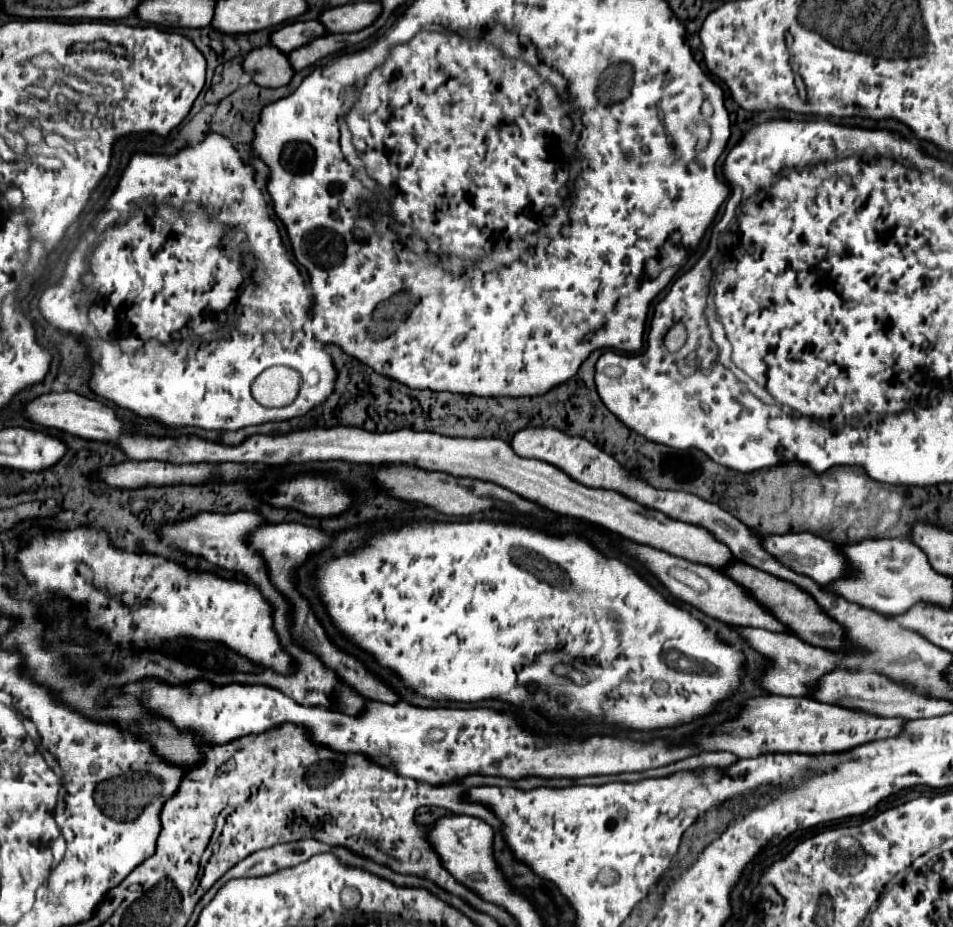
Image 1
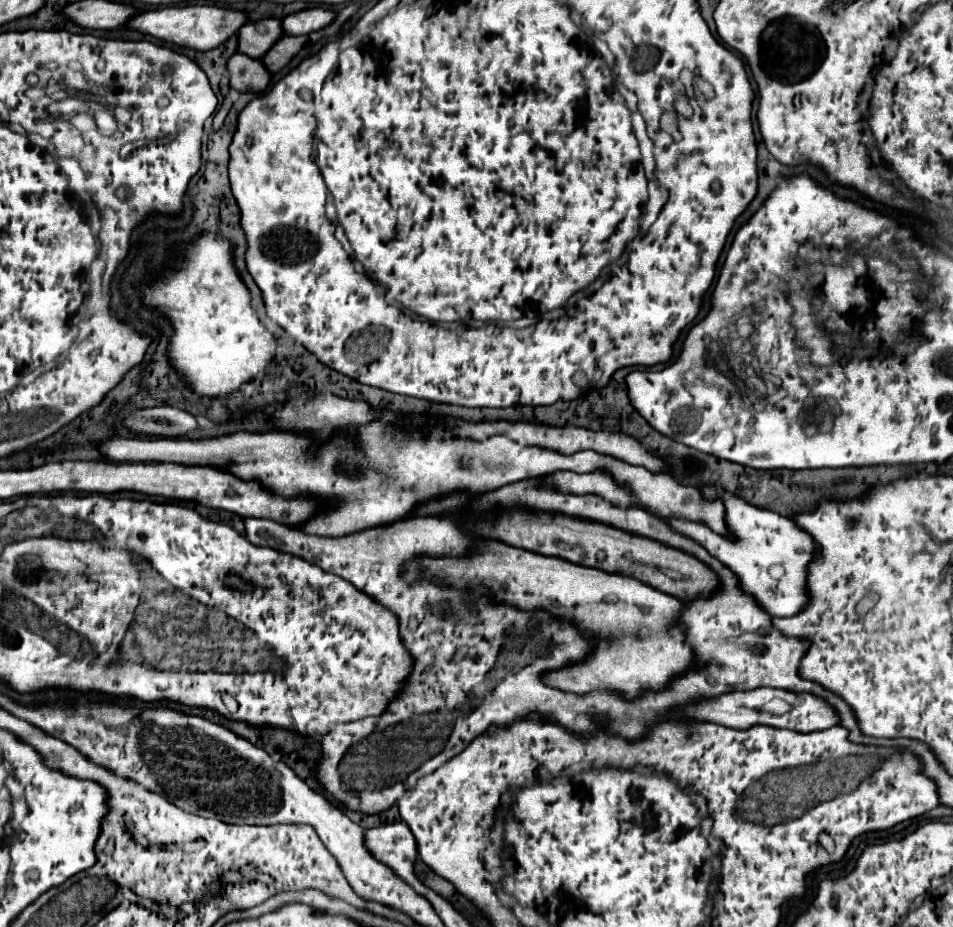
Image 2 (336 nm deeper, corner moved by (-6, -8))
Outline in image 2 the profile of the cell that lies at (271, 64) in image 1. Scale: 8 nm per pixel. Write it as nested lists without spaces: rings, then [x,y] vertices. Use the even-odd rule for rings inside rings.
[[[240,52],[228,60],[228,70],[230,70],[230,86],[238,92],[262,94],[272,80],[272,74],[260,60],[248,58],[246,54]]]

